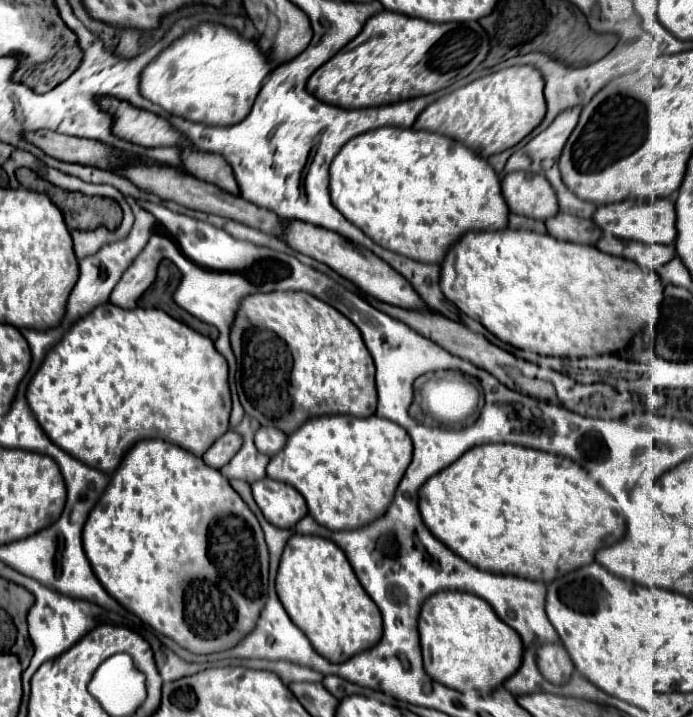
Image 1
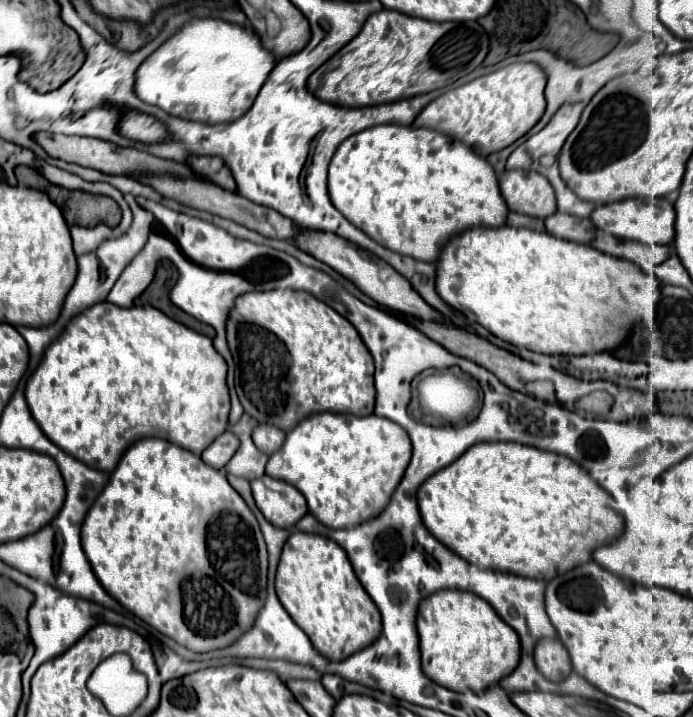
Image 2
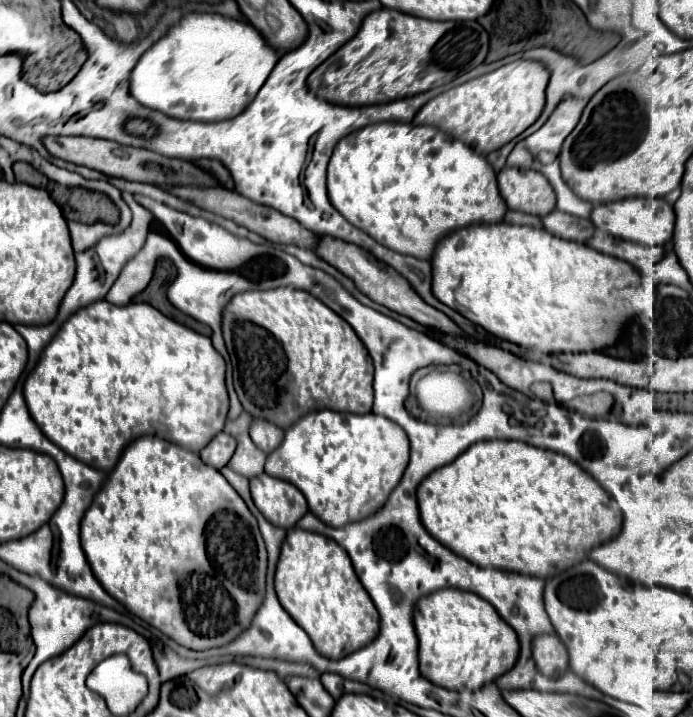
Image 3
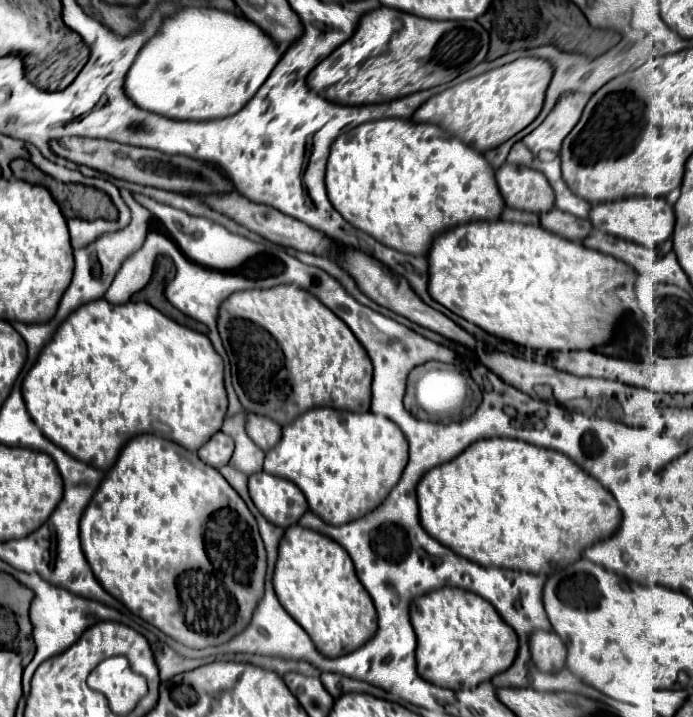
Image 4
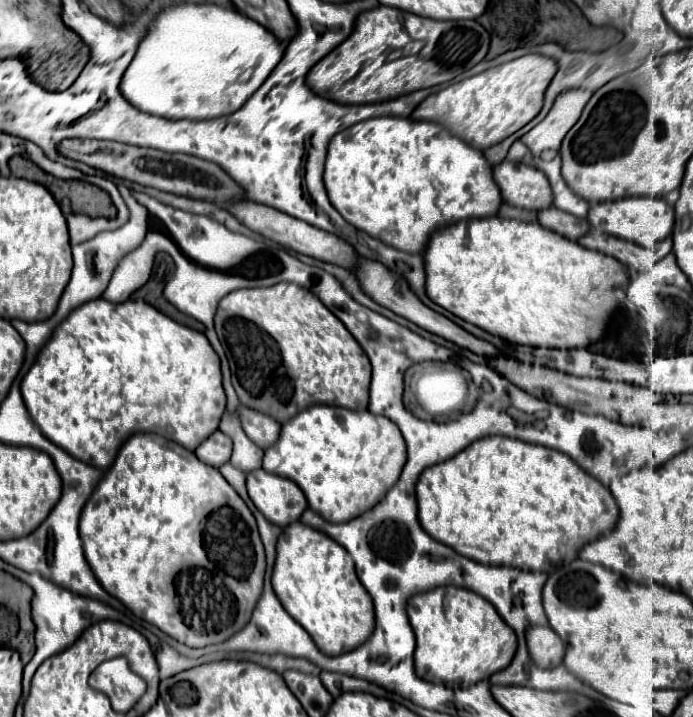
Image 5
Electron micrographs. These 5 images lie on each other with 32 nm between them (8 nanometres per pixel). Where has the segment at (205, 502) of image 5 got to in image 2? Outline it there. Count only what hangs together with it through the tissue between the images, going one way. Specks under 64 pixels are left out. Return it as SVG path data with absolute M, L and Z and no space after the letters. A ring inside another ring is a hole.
M142 438L126 450L84 520L82 548L96 578L112 598L192 652L232 646L252 628L266 600L268 552L256 516L220 470L204 464L200 456L160 438Z

